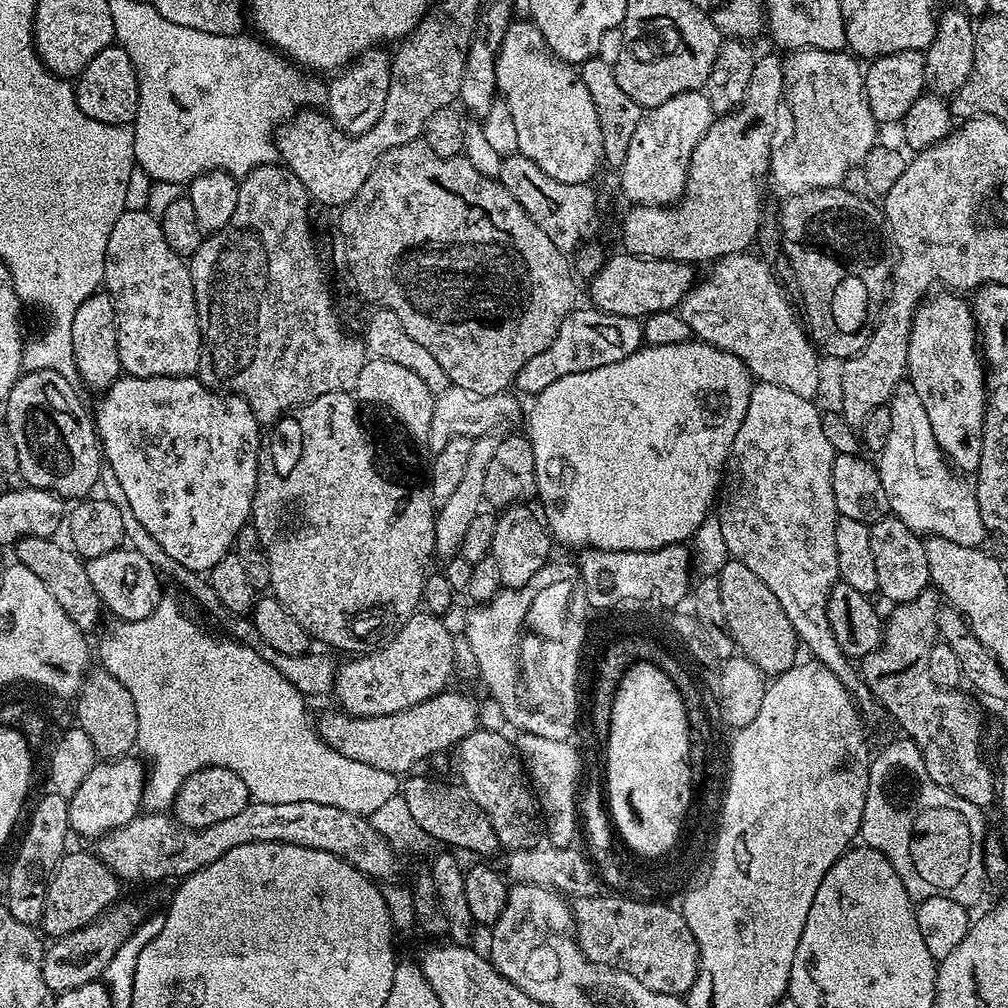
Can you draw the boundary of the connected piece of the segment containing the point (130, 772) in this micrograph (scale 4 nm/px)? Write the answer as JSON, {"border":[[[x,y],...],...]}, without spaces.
{"border":[[[129,754],[121,760],[98,762],[90,774],[86,774],[82,786],[68,797],[68,827],[80,836],[99,837],[105,832],[126,826],[135,816],[141,815],[144,802],[146,764],[143,759]]]}

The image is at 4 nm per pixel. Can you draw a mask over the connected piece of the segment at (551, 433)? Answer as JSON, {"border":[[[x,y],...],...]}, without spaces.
{"border":[[[689,338],[686,342],[670,346],[642,346],[630,354],[630,358],[622,358],[622,362],[610,362],[610,366],[598,366],[598,370],[586,370],[582,374],[566,374],[566,378],[550,382],[546,390],[534,397],[532,409],[526,412],[526,435],[534,450],[535,495],[540,496],[540,504],[544,507],[542,516],[549,533],[559,543],[561,540],[564,544],[573,544],[576,550],[601,548],[619,552],[649,552],[691,541],[717,499],[734,434],[738,434],[738,426],[742,426],[742,418],[746,418],[746,406],[750,406],[753,383],[748,367],[733,352],[705,344],[699,338]]]}

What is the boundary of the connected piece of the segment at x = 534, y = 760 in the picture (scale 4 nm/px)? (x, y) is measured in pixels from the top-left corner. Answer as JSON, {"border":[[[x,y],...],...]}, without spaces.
{"border":[[[520,732],[517,737],[514,747],[522,757],[527,779],[539,803],[547,839],[553,848],[567,848],[578,836],[578,785],[582,780],[582,756],[576,753],[576,744],[572,740],[538,738],[538,734],[529,732]]]}

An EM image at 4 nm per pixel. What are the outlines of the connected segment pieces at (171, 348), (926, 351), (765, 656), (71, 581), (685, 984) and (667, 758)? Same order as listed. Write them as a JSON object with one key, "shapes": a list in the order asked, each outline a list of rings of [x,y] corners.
{"shapes":[[[[147,210],[125,211],[106,242],[103,291],[114,302],[120,367],[129,376],[196,376],[200,368],[200,319],[185,257],[170,250],[159,219]]],[[[929,295],[916,305],[908,339],[906,380],[914,386],[914,394],[922,398],[922,406],[926,406],[926,418],[930,418],[930,426],[934,426],[934,438],[944,451],[944,459],[953,469],[972,474],[975,473],[982,458],[984,414],[988,408],[989,393],[986,387],[986,368],[982,363],[981,349],[978,347],[978,333],[976,322],[972,319],[971,303],[960,296],[936,295]]],[[[730,558],[719,572],[718,586],[722,586],[722,610],[726,613],[728,633],[739,655],[754,662],[754,666],[768,678],[781,676],[794,667],[798,662],[796,631],[790,626],[790,618],[786,618],[786,610],[782,610],[782,602],[774,598],[766,582],[762,582],[750,566]]],[[[24,536],[21,540],[17,540],[14,545],[16,551],[15,559],[22,566],[26,566],[26,570],[32,571],[38,578],[42,578],[46,590],[50,590],[50,594],[54,594],[58,606],[62,606],[62,610],[66,610],[66,614],[70,618],[70,622],[74,622],[74,626],[78,626],[81,630],[89,630],[100,620],[100,612],[102,613],[102,605],[98,594],[94,590],[94,586],[90,584],[87,566],[81,557],[72,551],[71,547],[55,544],[55,539],[47,536]]],[[[625,894],[578,896],[571,901],[570,907],[574,913],[576,944],[590,962],[599,964],[601,968],[622,970],[658,994],[683,997],[690,986],[694,986],[700,965],[700,951],[683,911],[667,903],[652,903]]],[[[632,668],[628,672],[628,680],[620,688],[620,700],[616,700],[616,717],[612,719],[612,758],[606,763],[606,805],[611,815],[615,835],[629,848],[629,853],[664,852],[668,844],[672,844],[672,836],[676,836],[676,824],[680,824],[680,812],[684,812],[684,804],[688,804],[688,768],[684,768],[684,756],[688,756],[688,736],[684,736],[684,711],[680,709],[680,696],[676,696],[676,688],[672,688],[670,678],[659,668]]]]}

